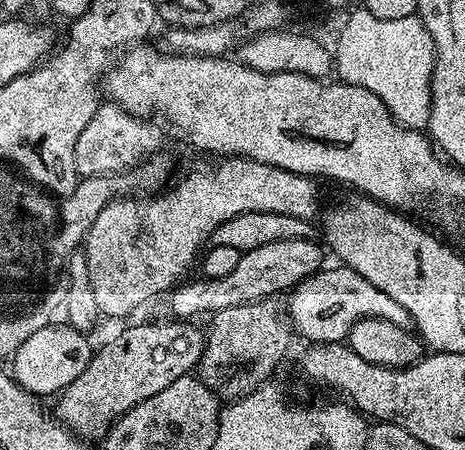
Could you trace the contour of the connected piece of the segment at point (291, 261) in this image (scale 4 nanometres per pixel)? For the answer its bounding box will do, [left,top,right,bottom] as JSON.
[168,238,325,319]

